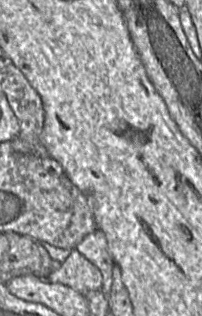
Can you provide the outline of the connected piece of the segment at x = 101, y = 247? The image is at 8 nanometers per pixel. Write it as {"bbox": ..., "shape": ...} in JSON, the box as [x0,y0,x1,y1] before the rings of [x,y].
{"bbox":[75,229,114,295],"shape":[[[96,229],[75,247],[87,260],[94,264],[102,274],[101,290],[108,295],[113,283],[114,261],[109,253],[105,234]]]}

